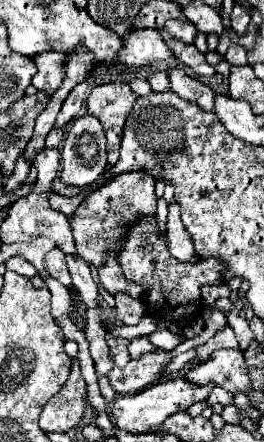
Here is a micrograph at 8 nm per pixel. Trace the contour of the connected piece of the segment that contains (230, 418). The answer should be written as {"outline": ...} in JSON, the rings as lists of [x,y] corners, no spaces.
{"outline":[[[230,404],[223,407],[221,416],[227,424],[240,425],[241,422],[238,412],[238,408],[235,405]]]}

